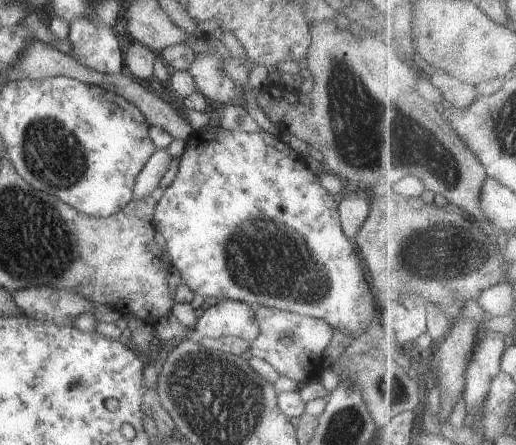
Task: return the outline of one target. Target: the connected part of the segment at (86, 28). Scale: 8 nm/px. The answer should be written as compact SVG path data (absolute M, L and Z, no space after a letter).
M86 16L72 20L67 37L72 45L71 56L89 70L112 75L126 69L112 27L100 20Z

